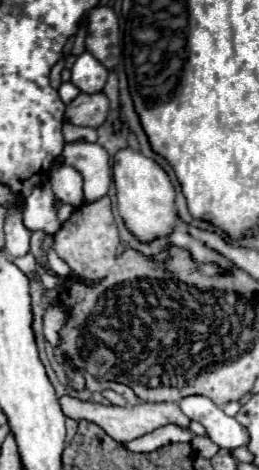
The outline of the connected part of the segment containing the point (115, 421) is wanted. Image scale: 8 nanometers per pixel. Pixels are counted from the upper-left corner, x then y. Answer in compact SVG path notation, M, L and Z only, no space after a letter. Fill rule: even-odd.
M70 395L60 397L60 407L64 411L66 417L74 419L74 421L90 421L96 423L98 427L102 427L114 441L118 443L128 443L132 439L138 439L170 421L174 421L176 425L188 427L188 417L180 411L178 403L142 403L142 405L134 405L134 407L116 407L116 405L102 405L102 403L94 403L94 401L82 401Z

